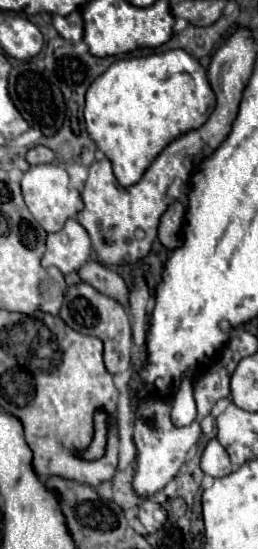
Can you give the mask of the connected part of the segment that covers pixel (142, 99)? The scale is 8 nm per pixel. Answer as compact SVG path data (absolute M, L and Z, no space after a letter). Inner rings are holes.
M184 50L117 59L85 95L85 130L112 162L120 186L136 184L152 160L178 136L200 128L216 106L206 70Z

